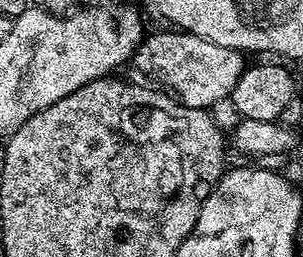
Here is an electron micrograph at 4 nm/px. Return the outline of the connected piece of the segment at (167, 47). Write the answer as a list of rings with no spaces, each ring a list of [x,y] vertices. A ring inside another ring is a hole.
[[[165,28],[159,34],[147,33],[134,52],[132,66],[142,74],[171,86],[185,106],[197,110],[210,108],[216,100],[230,97],[236,88],[248,62],[243,51],[224,48],[224,44],[212,44],[195,34],[185,33],[177,28]]]

